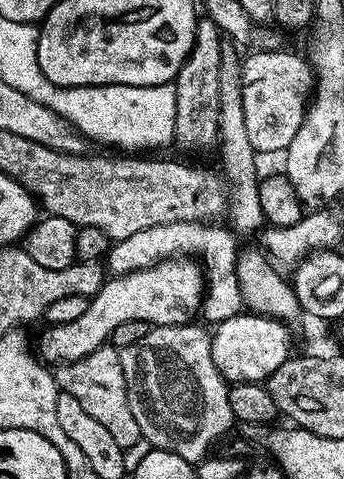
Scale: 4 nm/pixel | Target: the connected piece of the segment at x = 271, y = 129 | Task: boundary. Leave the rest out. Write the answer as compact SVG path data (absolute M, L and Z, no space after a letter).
M251 50L241 60L243 69L243 105L245 106L245 130L256 153L286 153L297 130L301 130L307 113L309 97L313 92L315 73L310 63L295 52L284 50Z

